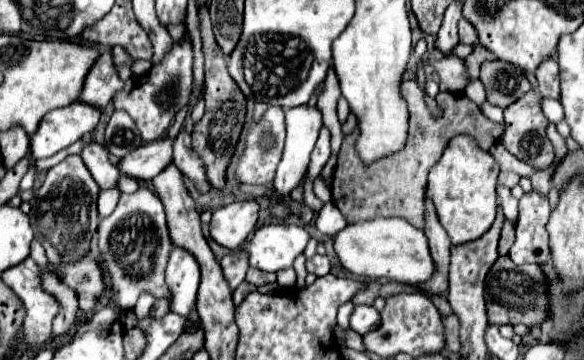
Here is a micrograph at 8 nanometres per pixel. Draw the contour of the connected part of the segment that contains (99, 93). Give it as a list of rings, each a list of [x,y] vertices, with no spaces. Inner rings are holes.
[[[102,46],[102,56],[94,64],[94,70],[86,76],[86,86],[82,90],[82,102],[90,102],[92,106],[104,108],[122,88],[124,82],[118,76],[110,46]]]

